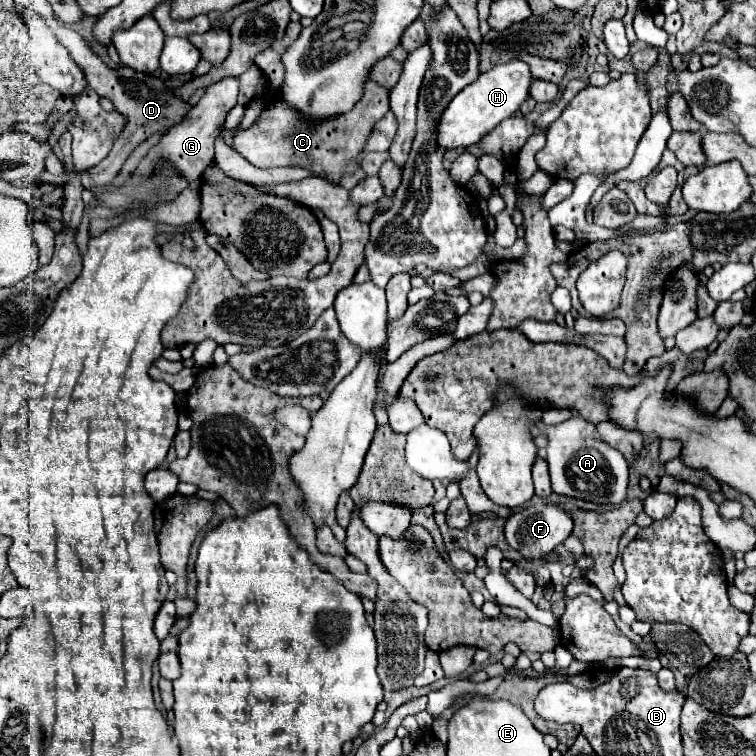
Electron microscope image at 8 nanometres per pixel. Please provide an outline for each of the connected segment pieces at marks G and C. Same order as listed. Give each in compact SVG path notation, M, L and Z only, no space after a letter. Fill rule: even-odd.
M224 78L224 80L216 82L216 84L212 84L206 90L206 94L200 98L200 102L192 108L188 120L184 120L182 124L178 124L170 132L166 132L162 136L162 140L148 152L148 156L142 158L142 162L136 168L136 174L150 174L152 168L154 168L154 162L160 160L160 158L166 158L188 180L200 178L204 168L208 166L208 162L214 158L214 140L218 138L218 134L224 128L226 114L232 110L232 106L236 106L238 90L240 90L240 80L238 78Z
M366 80L364 94L350 112L316 122L300 118L298 110L290 108L284 100L276 100L272 106L268 106L268 110L264 110L264 114L260 114L254 126L236 134L234 150L258 168L298 166L310 170L314 176L320 176L334 186L340 186L340 178L344 174L354 174L362 168L358 156L364 154L364 146L376 122L382 120L390 110L388 96L390 90L374 80Z

